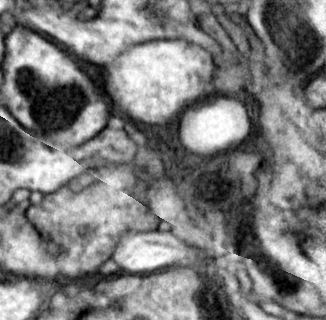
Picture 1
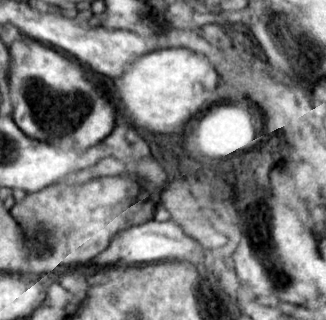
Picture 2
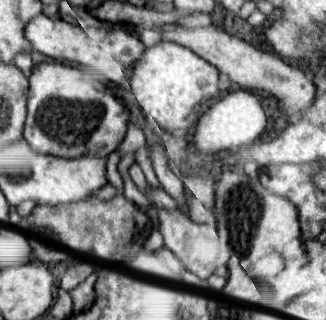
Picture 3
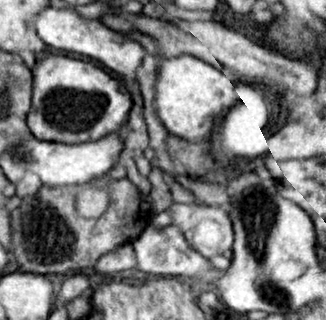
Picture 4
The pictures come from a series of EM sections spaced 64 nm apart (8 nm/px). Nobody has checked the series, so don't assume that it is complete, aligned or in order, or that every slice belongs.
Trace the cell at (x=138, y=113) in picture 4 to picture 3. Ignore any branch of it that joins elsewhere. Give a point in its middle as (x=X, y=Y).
(x=136, y=138)

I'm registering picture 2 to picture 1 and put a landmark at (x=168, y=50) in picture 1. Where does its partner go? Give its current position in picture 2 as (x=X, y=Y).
(x=171, y=59)

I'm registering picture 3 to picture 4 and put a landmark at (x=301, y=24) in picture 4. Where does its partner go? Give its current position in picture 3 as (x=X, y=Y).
(x=299, y=29)

